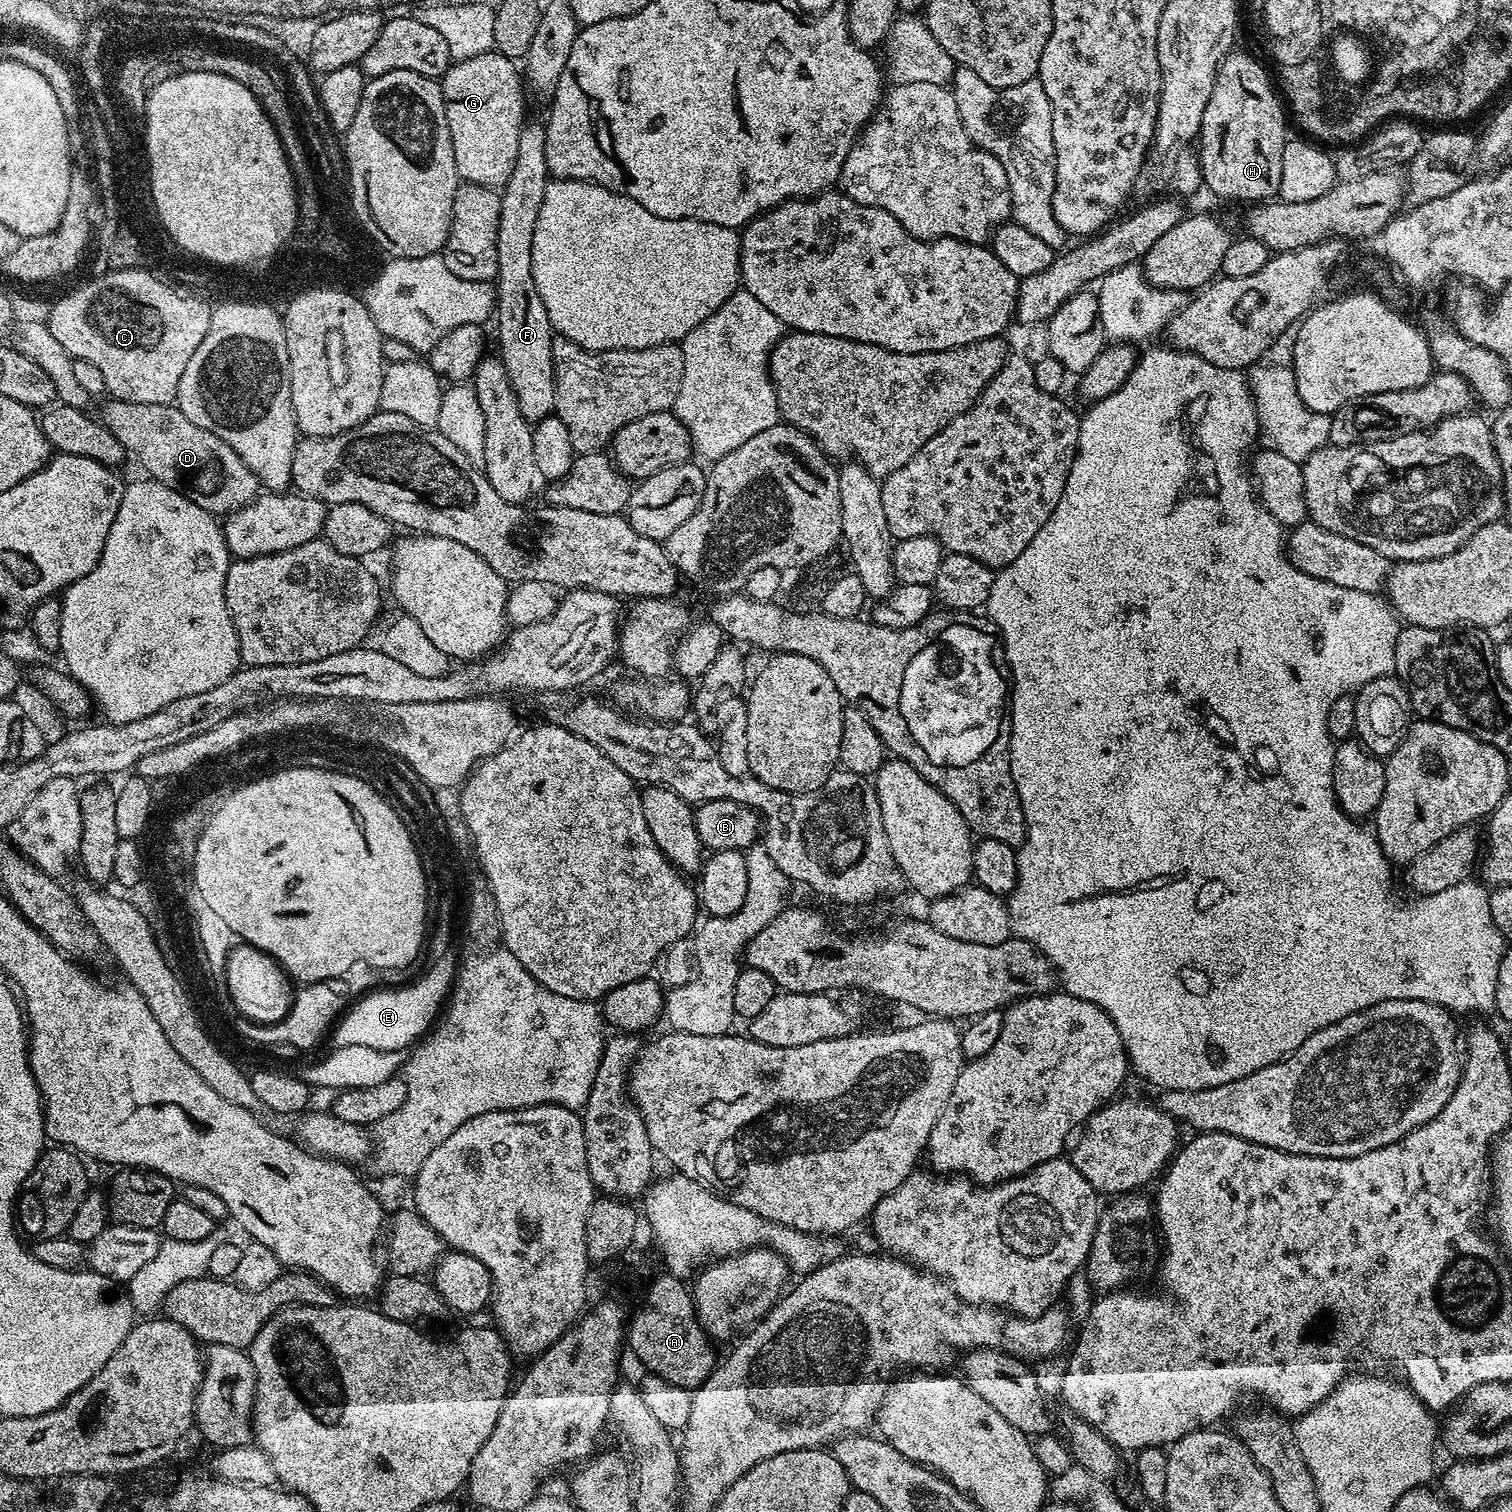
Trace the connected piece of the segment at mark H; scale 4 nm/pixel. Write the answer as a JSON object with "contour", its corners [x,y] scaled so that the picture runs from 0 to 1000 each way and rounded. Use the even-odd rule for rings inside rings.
{"contour":[[[815,33],[810,38],[807,45],[804,47],[804,56],[800,62],[800,67],[798,67],[798,75],[795,75],[795,83],[792,91],[792,96],[794,95],[794,101],[792,100],[792,105],[794,107],[794,118],[797,125],[800,124],[804,130],[808,130],[810,132],[828,132],[825,134],[839,134],[847,129],[847,121],[848,120],[848,102],[847,101],[847,96],[843,95],[841,93],[847,93],[849,94],[853,92],[852,82],[853,77],[851,76],[850,69],[848,68],[847,64],[845,63],[845,59],[843,58],[842,51],[839,51],[839,48],[830,40],[828,37],[825,37],[823,34]]]}

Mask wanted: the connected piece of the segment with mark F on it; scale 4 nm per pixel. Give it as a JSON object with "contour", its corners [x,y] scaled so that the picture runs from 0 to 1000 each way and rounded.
{"contour":[[[350,79],[347,84],[344,85],[344,91],[343,91],[343,104],[340,104],[340,113],[337,115],[337,118],[332,122],[331,127],[331,141],[329,142],[329,179],[328,179],[328,185],[327,190],[328,192],[328,202],[327,206],[327,214],[328,213],[328,222],[331,224],[331,231],[329,235],[333,241],[335,247],[337,250],[337,255],[340,258],[340,263],[343,265],[343,271],[345,272],[345,276],[348,276],[351,279],[360,278],[366,274],[368,271],[368,248],[366,247],[366,237],[365,236],[365,226],[366,220],[365,219],[365,214],[361,208],[361,202],[358,202],[358,194],[356,194],[356,189],[353,189],[353,179],[352,178],[352,163],[353,157],[353,149],[356,146],[356,139],[358,138],[358,128],[361,128],[361,123],[364,118],[362,113],[362,108],[361,107],[361,84],[354,79]]]}

